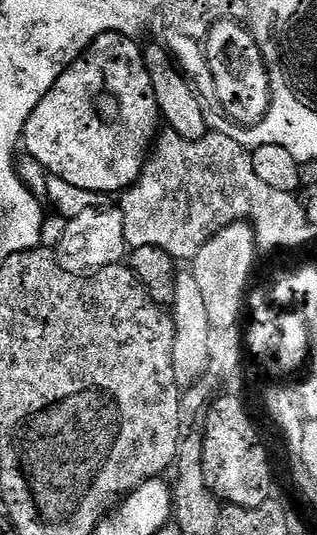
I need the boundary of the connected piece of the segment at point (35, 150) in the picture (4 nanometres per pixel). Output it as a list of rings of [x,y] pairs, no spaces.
[[[106,33],[105,35],[101,35],[86,49],[82,57],[78,57],[75,60],[75,64],[70,65],[61,74],[57,79],[57,83],[53,83],[49,95],[45,95],[45,99],[41,99],[41,103],[33,111],[29,123],[23,128],[22,144],[26,154],[39,161],[50,176],[60,177],[65,183],[71,183],[73,187],[79,187],[85,192],[106,193],[108,195],[114,195],[116,193],[116,195],[119,195],[130,189],[138,181],[139,176],[143,174],[143,167],[147,164],[147,158],[152,152],[153,142],[156,140],[157,134],[161,129],[161,114],[159,104],[157,103],[157,95],[153,91],[151,71],[147,68],[147,64],[143,58],[141,45],[138,45],[135,41],[138,40],[134,36],[124,35],[122,33]]]

